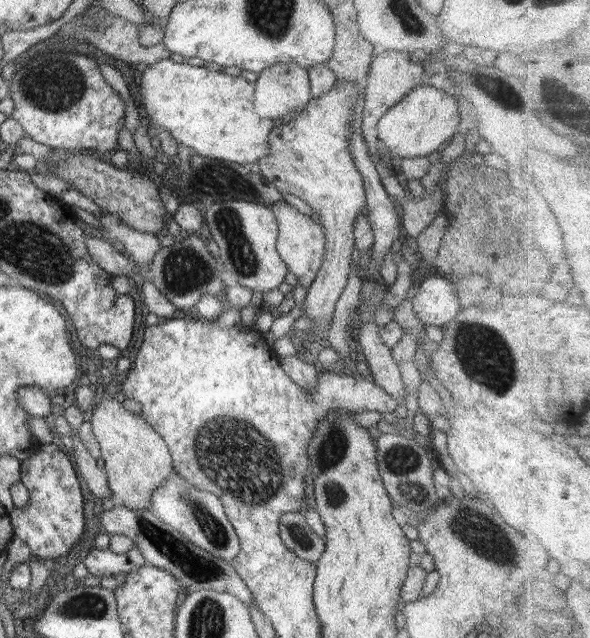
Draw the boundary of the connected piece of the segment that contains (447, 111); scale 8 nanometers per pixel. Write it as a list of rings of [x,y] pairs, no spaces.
[[[424,83],[412,88],[396,105],[387,109],[377,122],[376,137],[392,156],[426,158],[429,153],[438,151],[455,131],[461,129],[462,123],[455,98]]]

